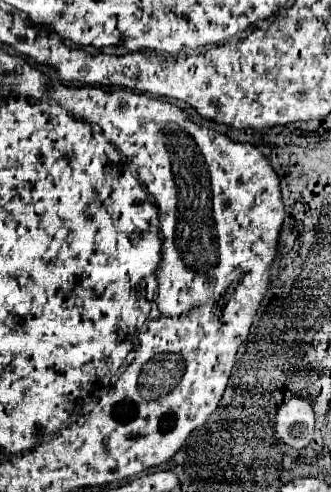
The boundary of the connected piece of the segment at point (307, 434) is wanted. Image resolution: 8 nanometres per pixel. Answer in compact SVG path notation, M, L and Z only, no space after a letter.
M304 399L286 401L276 415L276 431L282 441L294 449L304 449L310 445L314 435L314 411Z

